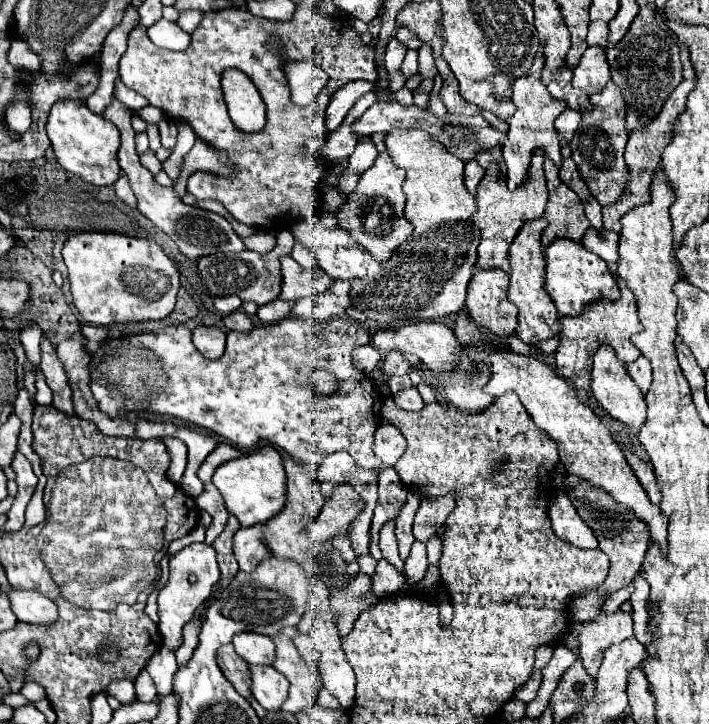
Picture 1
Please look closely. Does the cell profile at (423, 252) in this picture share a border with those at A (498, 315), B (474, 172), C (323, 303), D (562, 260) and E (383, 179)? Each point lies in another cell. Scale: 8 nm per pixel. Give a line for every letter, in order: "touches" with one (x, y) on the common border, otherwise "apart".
A: touches (467, 287)
B: touches (463, 181)
C: touches (343, 280)
D: apart
E: touches (404, 215)

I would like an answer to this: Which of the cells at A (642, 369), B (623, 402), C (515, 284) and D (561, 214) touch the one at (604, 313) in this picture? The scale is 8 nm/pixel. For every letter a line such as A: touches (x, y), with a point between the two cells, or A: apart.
A: touches (634, 360)
B: touches (594, 354)
C: touches (560, 325)
D: apart

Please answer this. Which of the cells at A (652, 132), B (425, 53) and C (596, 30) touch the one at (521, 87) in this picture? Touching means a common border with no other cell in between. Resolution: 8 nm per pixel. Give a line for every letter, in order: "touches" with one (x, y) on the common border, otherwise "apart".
A: apart
B: apart
C: apart

